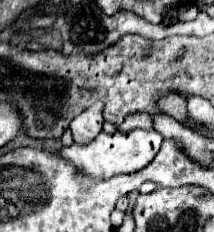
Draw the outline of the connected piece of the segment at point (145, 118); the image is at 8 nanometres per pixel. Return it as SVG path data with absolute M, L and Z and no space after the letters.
M133 113L117 129L121 133L129 133L133 129L153 129L153 117L149 113Z

